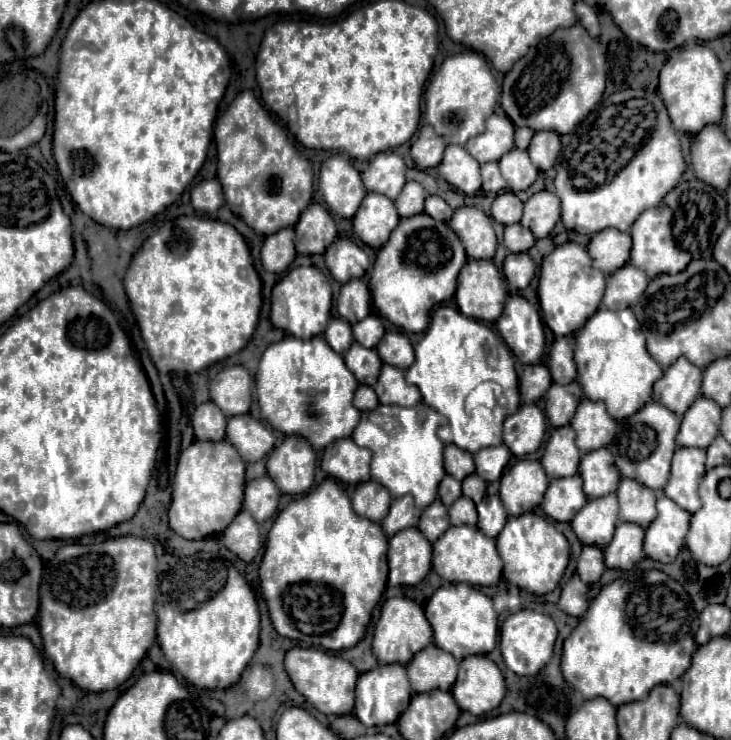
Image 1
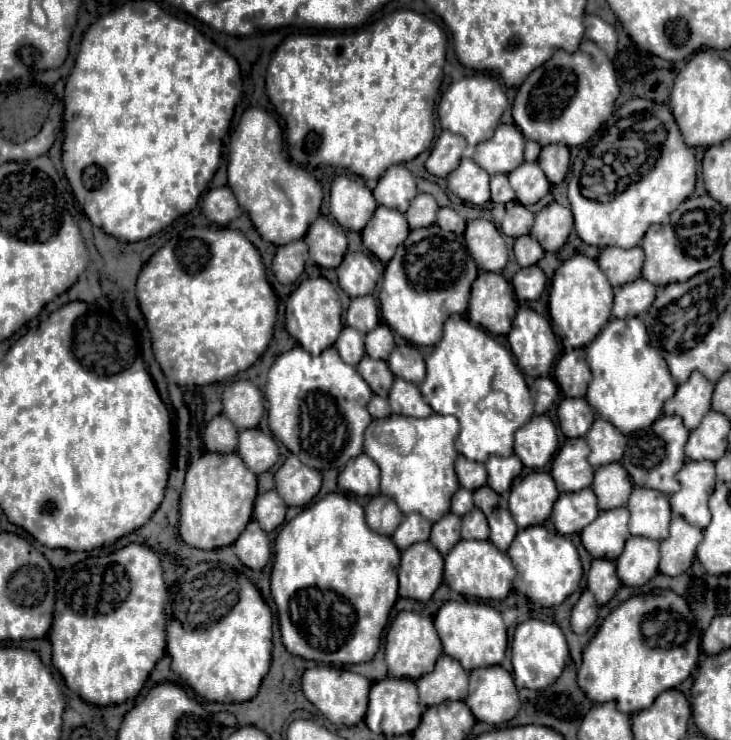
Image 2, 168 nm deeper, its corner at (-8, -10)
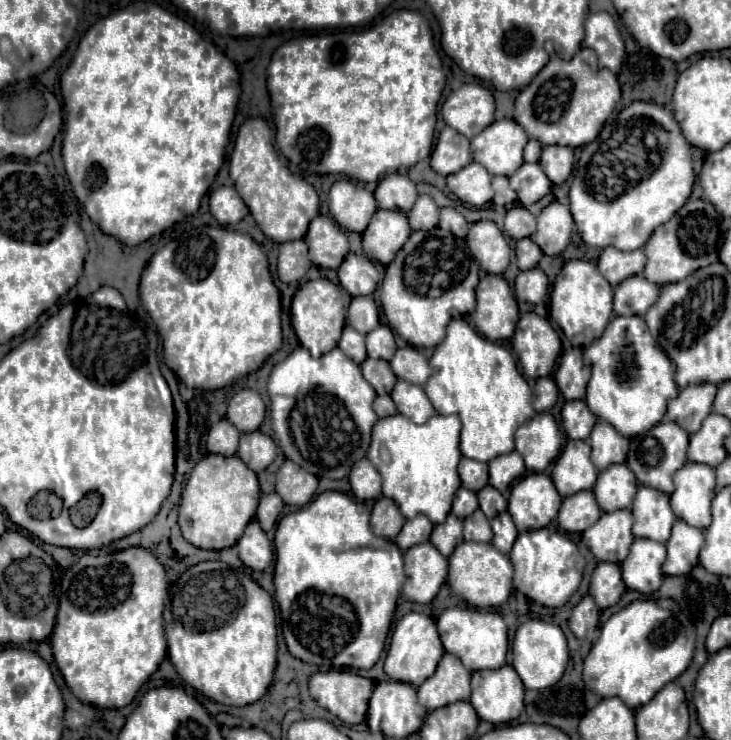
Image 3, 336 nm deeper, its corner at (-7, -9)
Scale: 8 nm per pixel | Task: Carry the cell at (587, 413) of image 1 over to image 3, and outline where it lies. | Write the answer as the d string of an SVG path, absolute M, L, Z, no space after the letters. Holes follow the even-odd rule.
M598 422L594 426L588 442L592 446L592 458L594 458L594 466L598 466L598 470L606 470L612 464L626 462L628 438L620 436L614 430L614 426L610 426L606 422Z

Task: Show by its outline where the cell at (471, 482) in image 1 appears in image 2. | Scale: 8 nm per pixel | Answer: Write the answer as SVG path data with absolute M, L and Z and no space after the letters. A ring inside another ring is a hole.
M483 485L477 491L473 491L473 501L475 501L475 507L479 507L485 515L489 515L493 511L493 507L497 505L499 495L495 491L491 491L491 487Z

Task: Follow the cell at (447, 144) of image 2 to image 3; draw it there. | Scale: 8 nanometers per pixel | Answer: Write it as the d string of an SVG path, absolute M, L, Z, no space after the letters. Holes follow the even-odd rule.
M446 126L436 142L436 148L432 152L432 168L442 174L454 174L462 170L462 166L468 166L472 162L470 154L470 142L464 134L458 134L454 128Z

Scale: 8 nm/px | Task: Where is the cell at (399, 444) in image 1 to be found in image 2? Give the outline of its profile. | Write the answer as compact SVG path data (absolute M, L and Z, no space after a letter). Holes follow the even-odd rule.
M391 415L384 419L375 419L365 433L365 447L363 451L375 459L381 469L381 493L391 497L399 509L407 515L411 511L421 513L427 521L435 523L445 513L449 513L451 497L459 489L457 475L455 475L455 437L459 433L459 421L451 415L429 415L425 419L406 418L403 415Z

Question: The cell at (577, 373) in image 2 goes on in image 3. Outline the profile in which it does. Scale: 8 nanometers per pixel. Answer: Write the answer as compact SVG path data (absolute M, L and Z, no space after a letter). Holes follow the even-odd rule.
M574 348L562 354L554 380L566 400L584 398L586 386L590 380L590 368L584 364L580 348Z

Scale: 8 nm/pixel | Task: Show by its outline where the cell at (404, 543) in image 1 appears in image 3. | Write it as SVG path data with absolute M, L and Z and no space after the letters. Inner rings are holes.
M424 542L404 552L404 570L406 582L402 588L402 598L428 604L436 598L440 586L446 580L448 558L438 554L430 542Z

